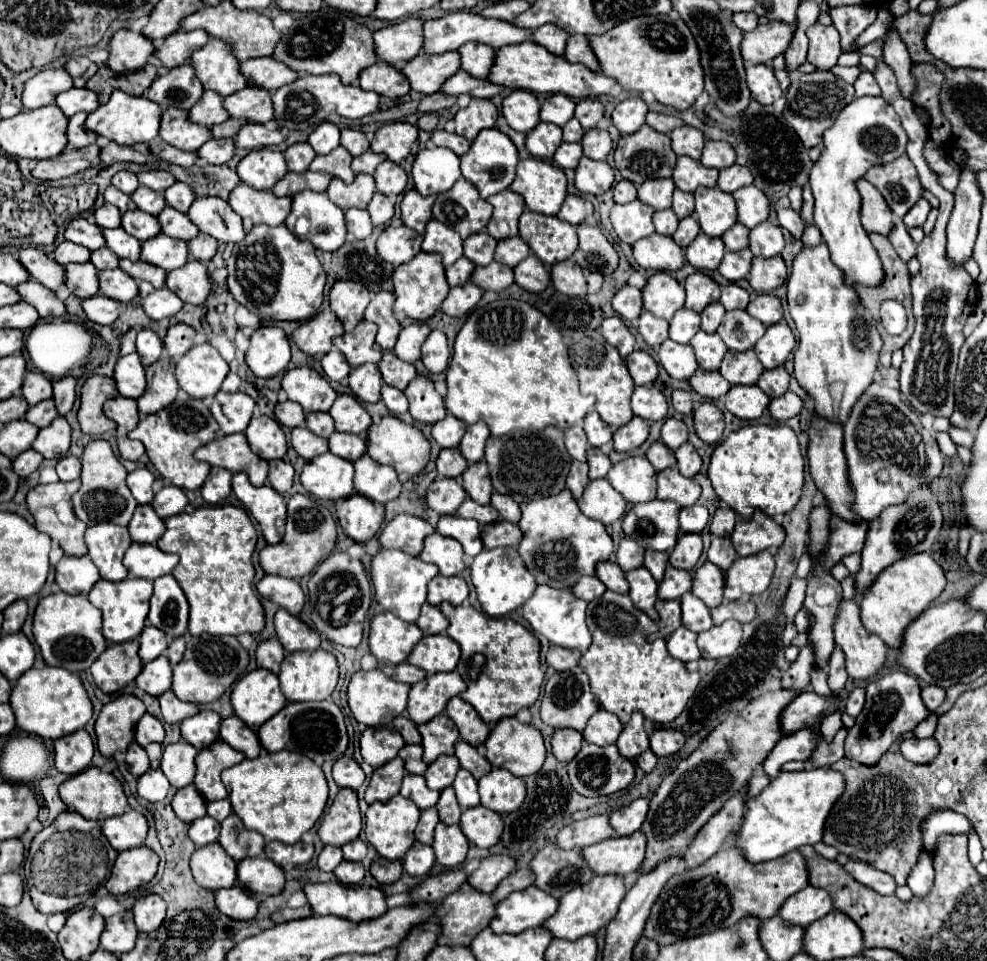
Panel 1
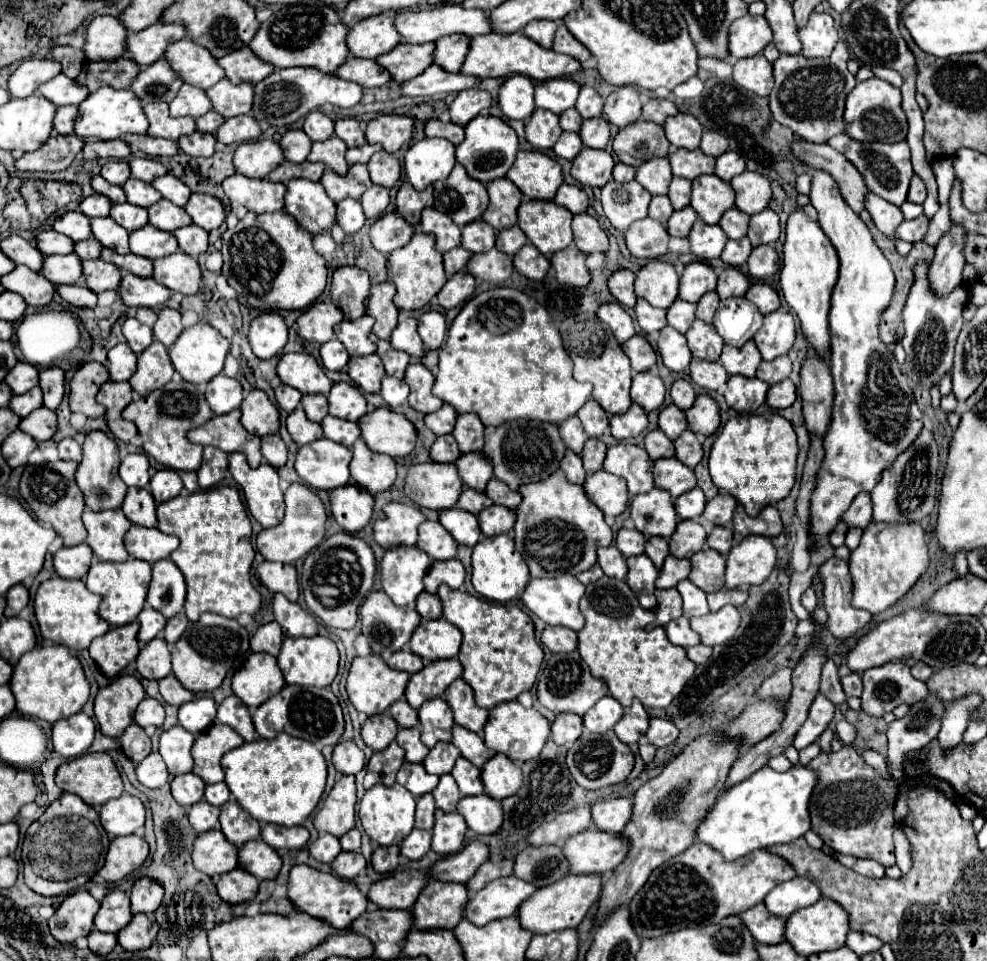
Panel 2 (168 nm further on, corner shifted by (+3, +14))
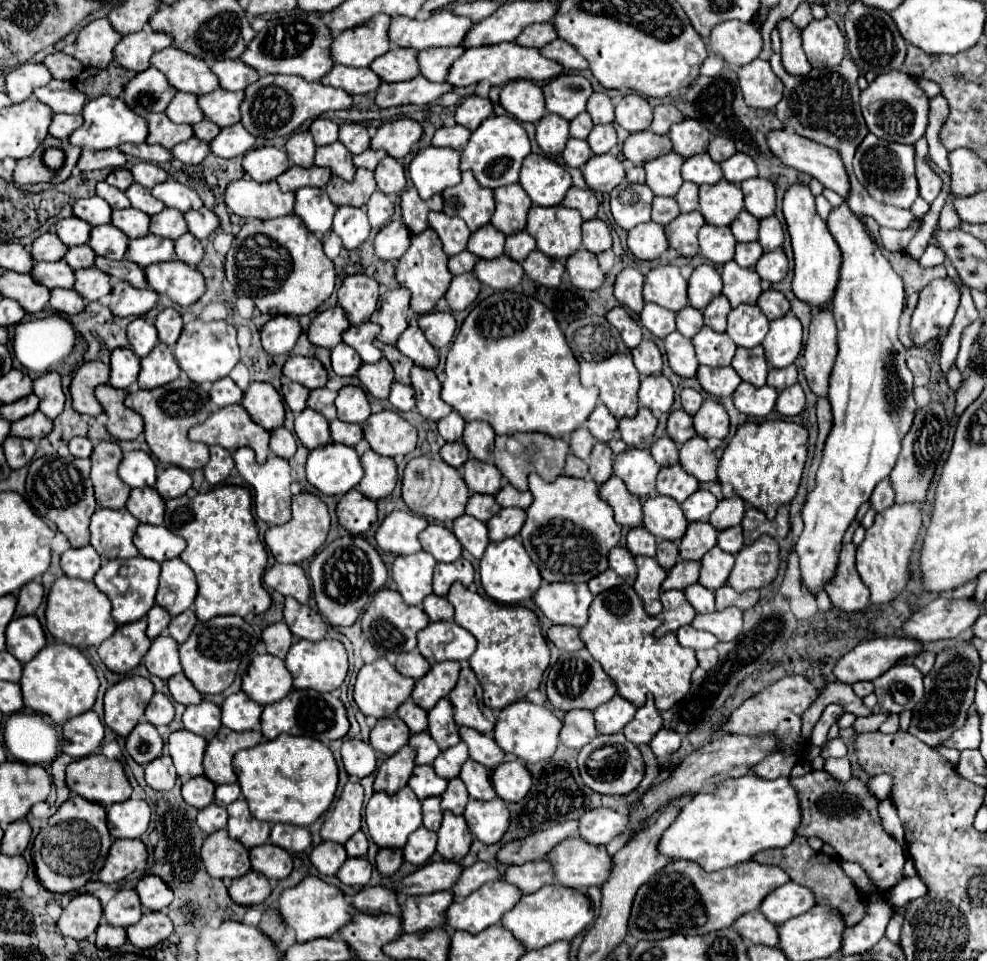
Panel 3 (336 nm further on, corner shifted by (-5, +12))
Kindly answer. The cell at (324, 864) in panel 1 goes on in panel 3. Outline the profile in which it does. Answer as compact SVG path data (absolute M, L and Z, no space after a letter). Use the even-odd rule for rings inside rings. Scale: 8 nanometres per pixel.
M322 842L318 846L314 846L314 850L308 854L310 862L314 864L314 868L324 874L324 876L334 876L340 866L346 862L348 854L344 850L342 844L336 842Z

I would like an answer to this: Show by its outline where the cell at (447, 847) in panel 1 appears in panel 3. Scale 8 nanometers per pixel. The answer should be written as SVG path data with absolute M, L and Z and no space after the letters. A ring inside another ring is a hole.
M444 812L442 826L438 830L438 848L436 852L450 862L460 862L472 844L472 834L462 816Z

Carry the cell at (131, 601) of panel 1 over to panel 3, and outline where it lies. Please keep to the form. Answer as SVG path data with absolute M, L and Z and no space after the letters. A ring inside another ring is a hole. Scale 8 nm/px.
M136 556L130 560L106 560L98 574L94 576L94 584L102 590L112 602L112 616L118 624L128 624L146 616L146 612L154 606L154 596L158 590L160 564L148 560L144 556Z

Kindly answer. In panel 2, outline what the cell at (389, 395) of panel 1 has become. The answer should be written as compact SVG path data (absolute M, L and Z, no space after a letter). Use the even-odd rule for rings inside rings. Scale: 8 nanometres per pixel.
M384 376L380 396L386 400L388 406L396 408L396 406L404 404L406 398L408 398L408 392L410 392L410 388L408 388L408 384L404 380L396 380L392 376Z

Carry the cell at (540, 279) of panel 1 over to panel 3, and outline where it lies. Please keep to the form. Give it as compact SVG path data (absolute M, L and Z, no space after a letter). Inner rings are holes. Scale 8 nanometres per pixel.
M534 250L526 260L524 260L524 272L528 274L530 280L546 286L546 288L556 288L562 280L564 274L564 264L560 260L548 258L540 250Z

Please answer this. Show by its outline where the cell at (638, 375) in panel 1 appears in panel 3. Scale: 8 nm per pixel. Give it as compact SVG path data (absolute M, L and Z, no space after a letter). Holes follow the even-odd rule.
M642 340L640 346L632 350L632 356L642 378L662 372L662 354L652 340Z

